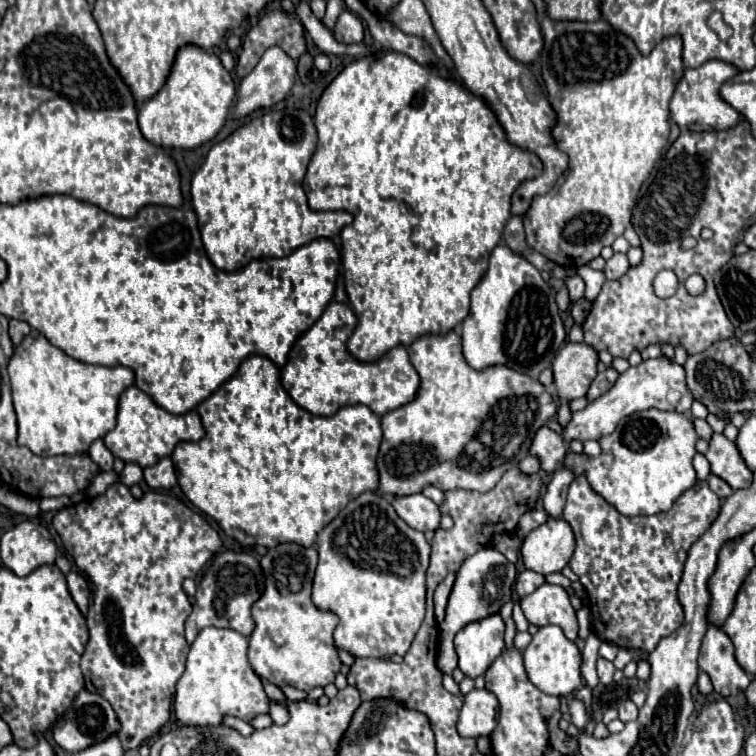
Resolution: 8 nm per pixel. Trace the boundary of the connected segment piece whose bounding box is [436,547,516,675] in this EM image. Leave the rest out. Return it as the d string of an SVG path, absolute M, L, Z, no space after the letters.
M486 547L476 551L472 557L464 561L464 565L458 571L454 589L450 593L446 619L439 624L439 645L438 645L438 669L446 675L452 675L452 671L458 667L458 657L455 652L454 635L468 623L478 621L482 617L488 617L492 613L498 613L500 607L512 597L512 583L516 581L516 567L510 563L500 551L494 547Z

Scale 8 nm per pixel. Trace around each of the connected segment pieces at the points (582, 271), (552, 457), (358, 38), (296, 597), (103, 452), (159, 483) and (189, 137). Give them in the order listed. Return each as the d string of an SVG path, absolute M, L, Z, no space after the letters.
M582 265L582 267L578 269L578 275L580 275L580 277L584 279L584 283L586 283L584 297L586 297L586 301L592 303L592 301L598 297L600 289L602 289L602 285L604 285L604 281L606 281L606 275L604 275L602 271L590 269L588 265Z
M544 425L536 431L532 447L530 447L530 455L540 459L540 467L546 473L554 473L556 469L562 467L566 451L568 451L568 447L566 447L564 439L556 431L552 431L548 425Z
M348 9L342 11L342 15L336 21L334 37L340 43L362 43L364 41L364 25L358 15L350 13Z
M288 543L268 549L268 553L260 559L266 577L266 589L262 597L252 605L252 619L256 629L250 635L248 661L258 677L276 687L290 685L302 691L326 687L334 683L336 673L342 667L332 641L338 617L334 613L316 609L310 599L316 563L318 553L314 547Z
M96 439L96 441L90 445L88 455L92 457L92 461L94 461L94 463L96 463L100 469L104 469L104 471L110 471L110 469L112 469L114 457L112 457L112 453L110 453L110 451L104 447L102 439Z
M164 457L156 465L144 469L144 481L150 489L172 489L176 485L176 469L170 457Z
M186 45L178 51L166 85L138 109L142 135L164 149L194 149L210 141L226 123L234 101L234 81L222 67L218 55Z

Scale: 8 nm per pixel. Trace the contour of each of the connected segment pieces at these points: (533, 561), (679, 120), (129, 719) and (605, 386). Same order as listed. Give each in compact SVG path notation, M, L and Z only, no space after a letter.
M552 519L524 537L522 561L526 569L540 575L562 571L574 555L574 533L564 519Z
M706 61L696 69L686 69L680 83L676 85L674 97L670 101L670 121L676 123L682 131L720 131L730 129L742 117L720 97L720 87L724 81L734 77L738 69L724 61Z
M122 483L110 485L104 495L92 497L92 501L80 501L60 509L54 515L52 525L76 567L92 583L92 605L86 613L90 641L82 657L86 689L112 703L122 723L122 747L126 751L136 749L144 739L156 735L170 717L176 681L184 671L184 661L190 649L184 639L184 621L192 611L192 605L182 589L182 581L186 577L196 577L216 555L222 545L220 535L200 513L192 511L176 497L146 491L136 499Z
M608 367L606 371L602 371L602 373L598 373L596 375L596 379L592 381L592 385L590 385L590 389L588 389L588 401L594 401L596 397L600 397L602 393L606 393L614 383L616 383L616 379L618 379L618 373L612 369L612 367Z

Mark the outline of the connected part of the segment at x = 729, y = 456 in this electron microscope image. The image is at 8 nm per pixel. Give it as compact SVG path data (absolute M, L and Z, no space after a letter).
M722 433L712 435L706 459L710 463L710 471L724 479L732 489L746 489L752 483L752 471L744 465L736 445Z

